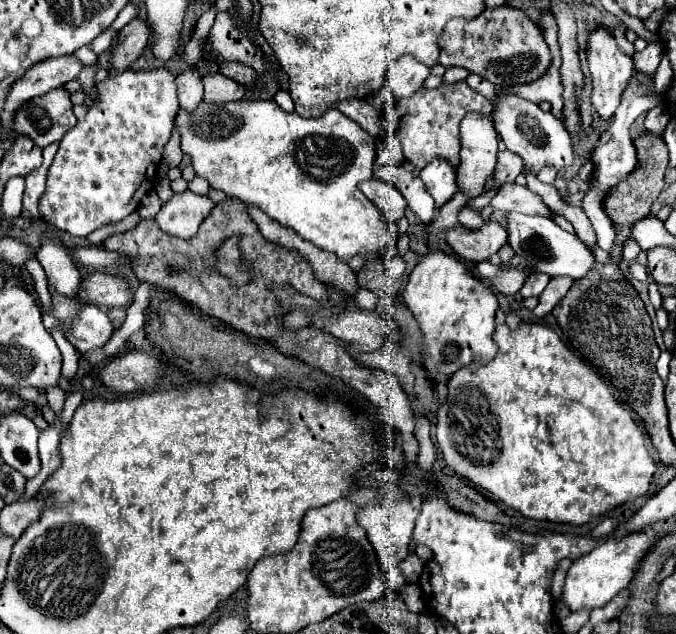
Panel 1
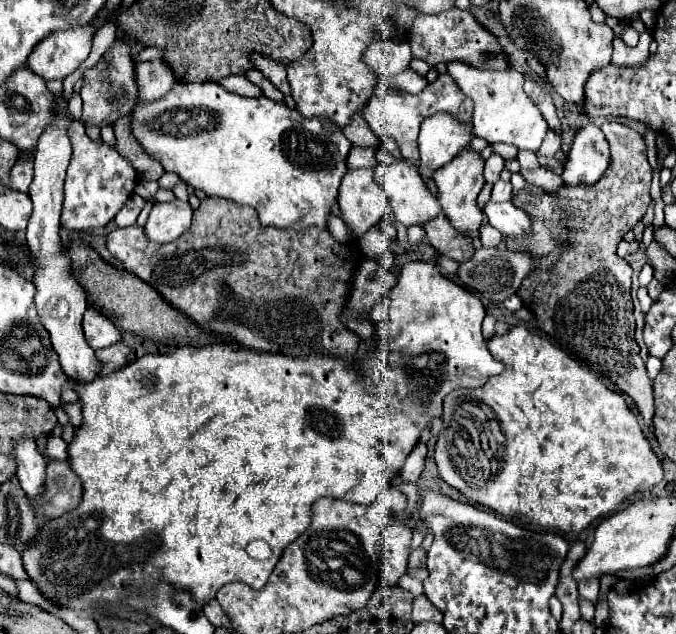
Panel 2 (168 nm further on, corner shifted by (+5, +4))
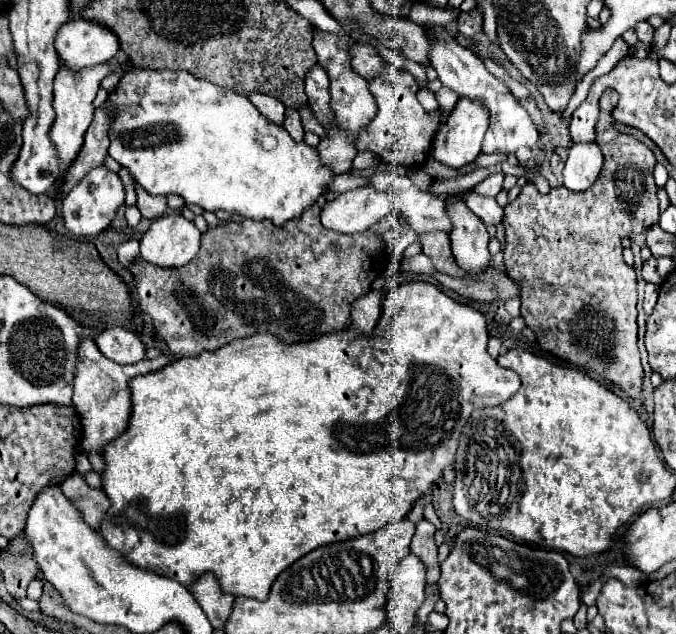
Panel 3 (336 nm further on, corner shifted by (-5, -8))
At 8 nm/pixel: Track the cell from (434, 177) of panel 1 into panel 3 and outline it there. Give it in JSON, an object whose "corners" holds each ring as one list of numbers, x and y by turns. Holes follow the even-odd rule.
{"corners":[[460,98,458,104,454,106,452,114,448,116,446,124,436,132,436,136,432,140,432,150,430,150,432,158,450,166,450,168,462,168,466,164,472,164,476,160,476,156,482,152,486,128,488,128,486,108,482,108,482,104,478,104,474,100]]}

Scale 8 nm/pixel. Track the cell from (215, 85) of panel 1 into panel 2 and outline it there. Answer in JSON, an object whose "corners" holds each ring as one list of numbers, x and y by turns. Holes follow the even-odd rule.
{"corners":[[226,76,224,80,220,80,220,84,226,86,228,90,232,90,232,92,238,92,240,96,242,94,252,96,252,98,262,96,262,90,256,84,252,84,250,80,246,80,246,76]]}

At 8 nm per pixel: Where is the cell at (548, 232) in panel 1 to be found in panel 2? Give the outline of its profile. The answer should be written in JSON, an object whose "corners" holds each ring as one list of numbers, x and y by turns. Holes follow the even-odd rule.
{"corners":[[488,200,482,208,488,218,488,224,500,230,504,236,520,236,530,234,530,216,524,210,516,208,512,202,492,202]]}

